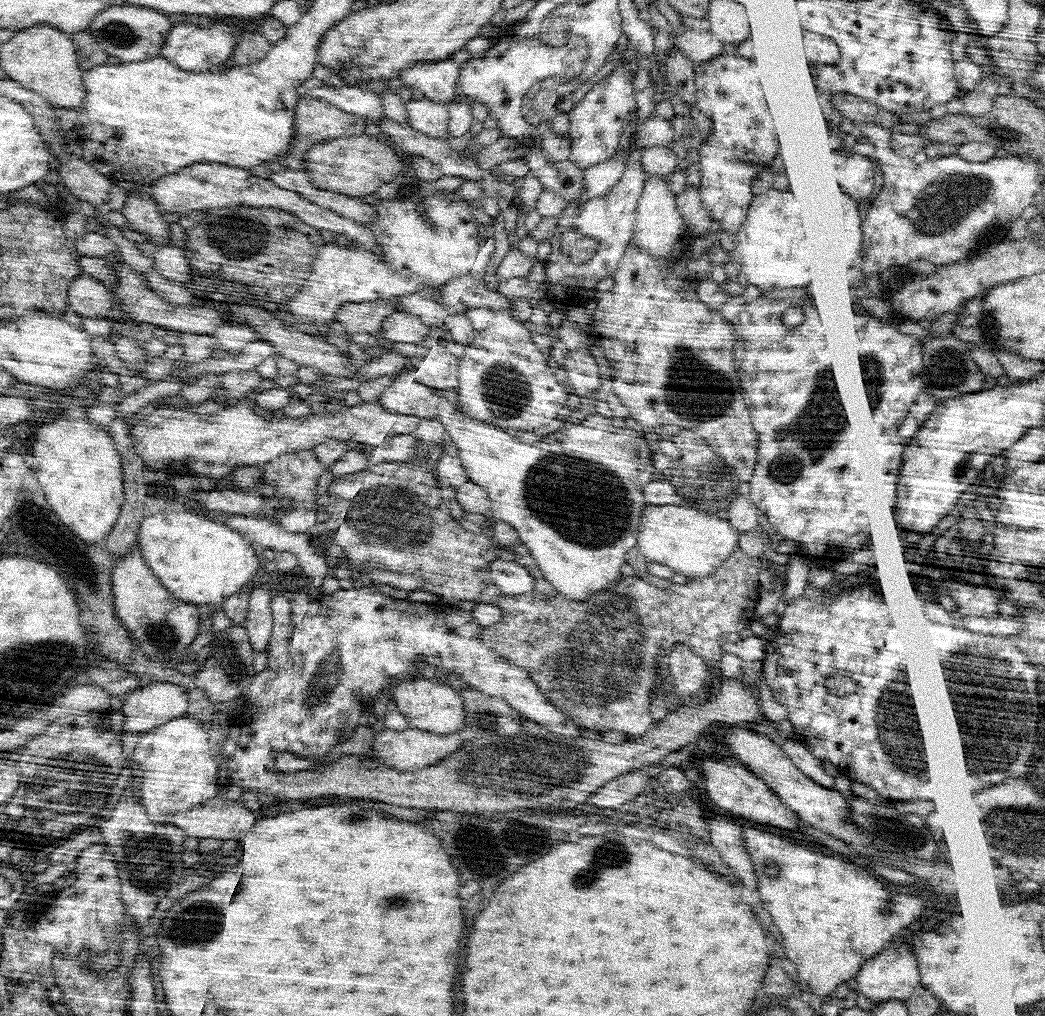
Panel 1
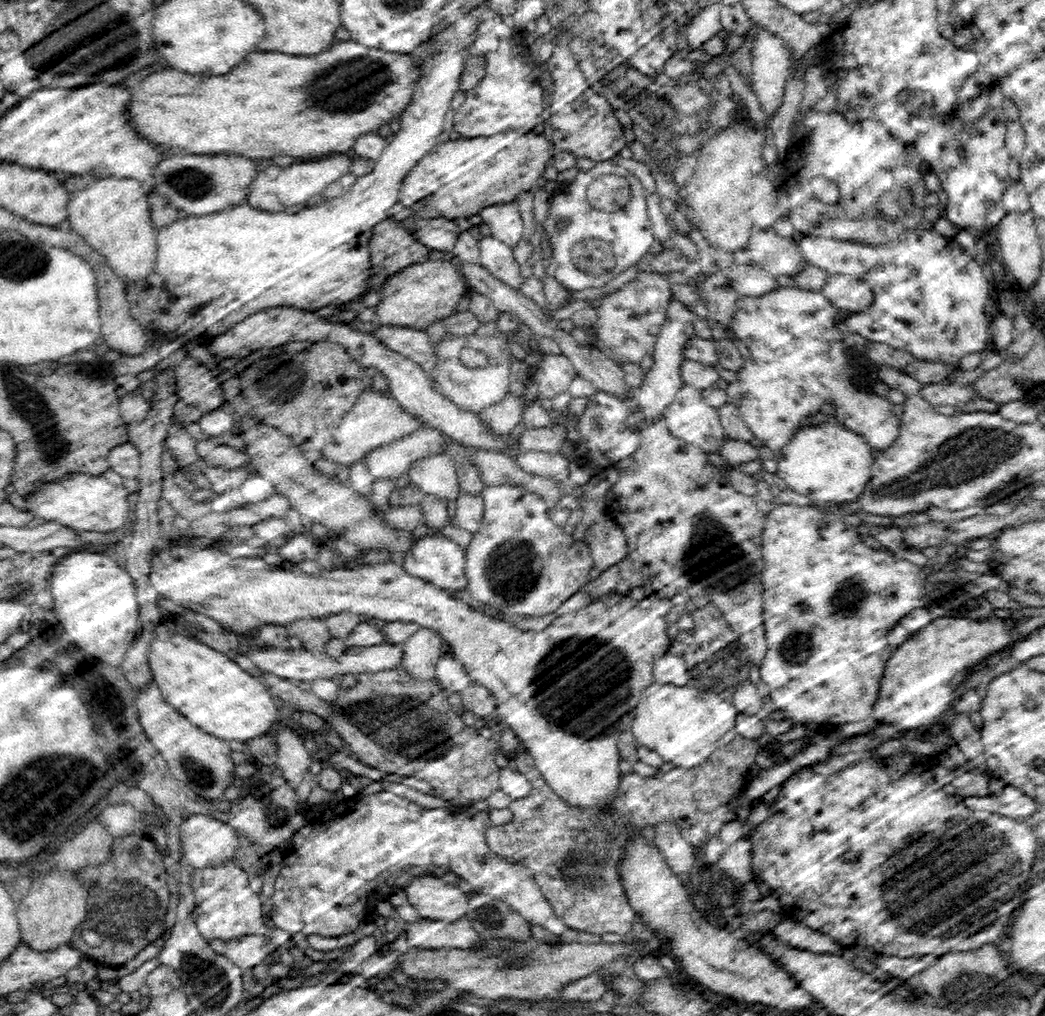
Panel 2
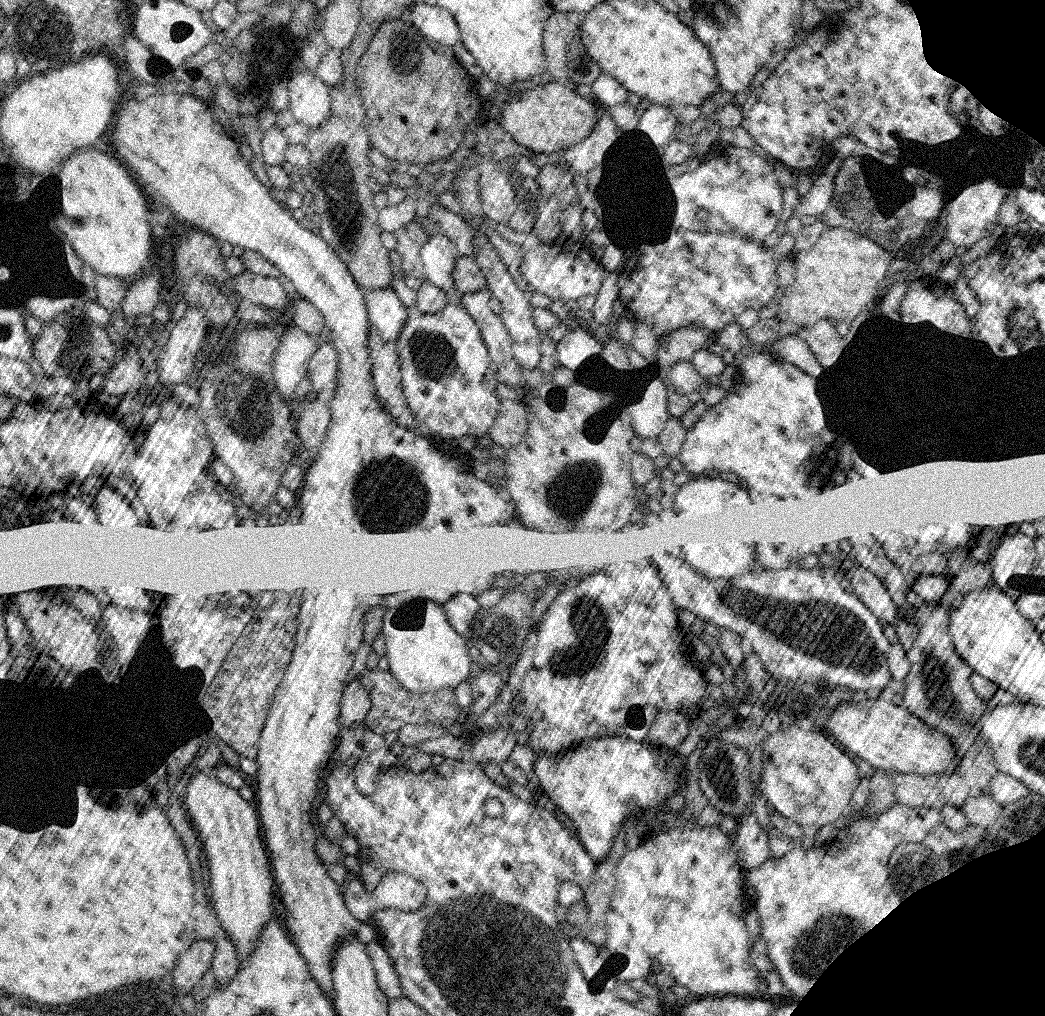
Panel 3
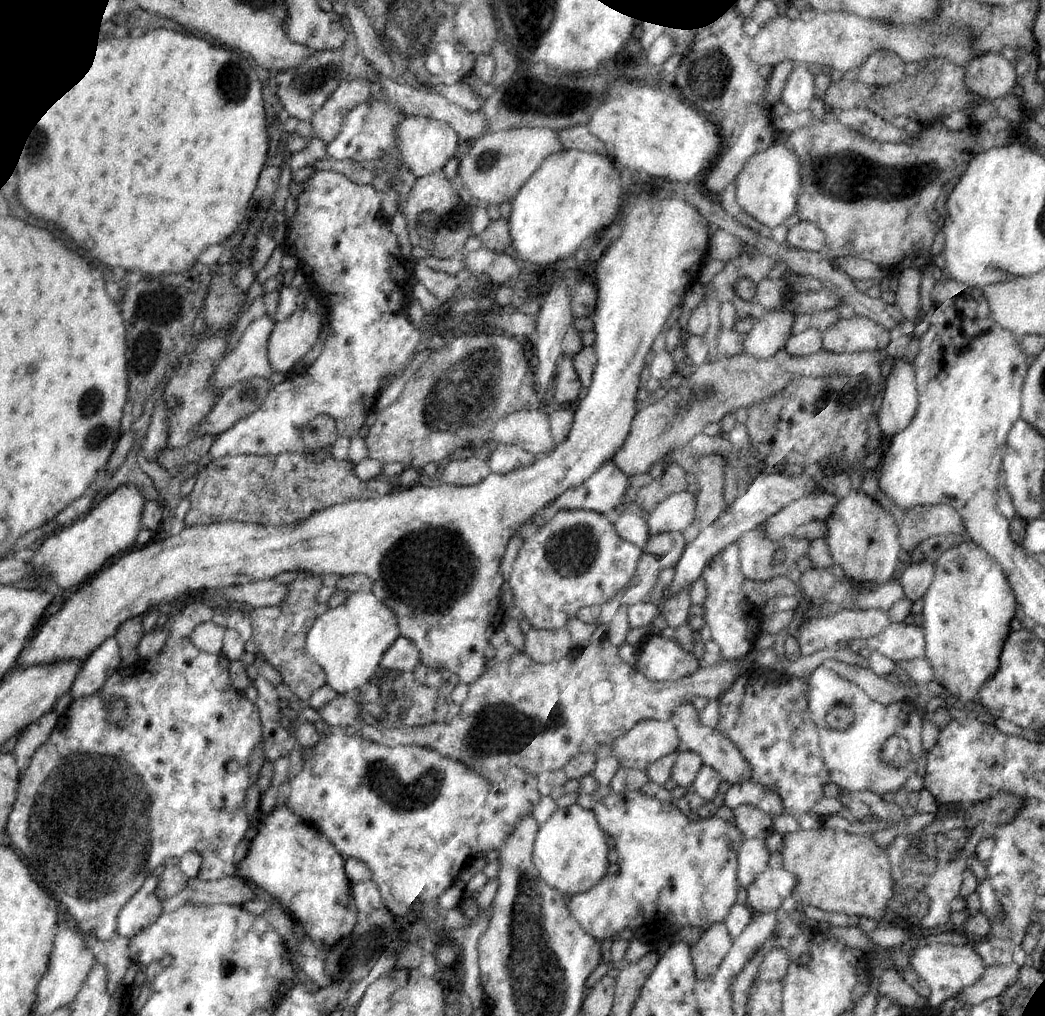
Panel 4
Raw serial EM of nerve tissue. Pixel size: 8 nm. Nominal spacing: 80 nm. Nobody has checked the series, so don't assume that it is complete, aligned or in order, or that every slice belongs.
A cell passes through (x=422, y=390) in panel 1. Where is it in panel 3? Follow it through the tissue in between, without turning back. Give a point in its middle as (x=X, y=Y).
(x=372, y=484)

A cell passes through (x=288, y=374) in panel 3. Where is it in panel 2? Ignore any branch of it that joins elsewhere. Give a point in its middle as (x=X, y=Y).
(x=419, y=657)

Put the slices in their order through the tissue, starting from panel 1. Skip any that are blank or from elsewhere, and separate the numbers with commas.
1, 2, 4, 3

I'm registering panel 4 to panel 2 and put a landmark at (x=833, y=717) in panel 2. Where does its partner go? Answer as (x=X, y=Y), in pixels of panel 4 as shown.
(x=296, y=782)

